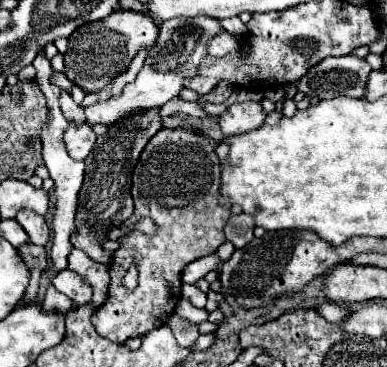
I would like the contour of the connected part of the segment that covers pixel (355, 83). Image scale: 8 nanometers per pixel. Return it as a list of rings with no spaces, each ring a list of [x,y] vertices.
[[[354,55],[330,57],[314,65],[298,81],[298,89],[316,99],[362,97],[370,71],[370,65]]]

